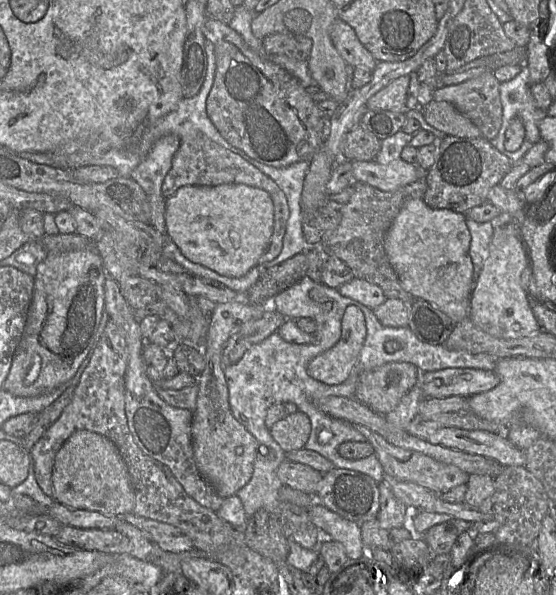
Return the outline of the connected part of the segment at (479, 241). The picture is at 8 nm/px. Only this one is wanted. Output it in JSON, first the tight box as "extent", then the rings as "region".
{"extent":[466,213,520,283],"region":[[[500,213],[499,216],[488,222],[476,222],[466,218],[466,225],[471,234],[470,257],[474,269],[474,283],[490,253],[490,244],[494,230],[508,222],[518,222],[520,215]]]}

